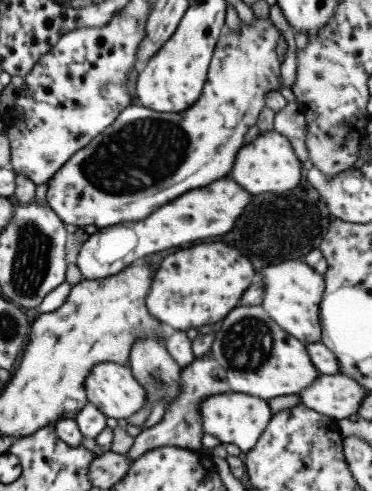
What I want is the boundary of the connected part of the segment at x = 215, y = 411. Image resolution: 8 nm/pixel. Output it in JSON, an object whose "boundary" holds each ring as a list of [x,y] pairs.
{"boundary":[[[224,393],[212,395],[201,402],[201,426],[205,434],[216,436],[221,444],[234,444],[243,455],[249,454],[256,446],[257,440],[269,425],[272,414],[268,401],[249,394]]]}

